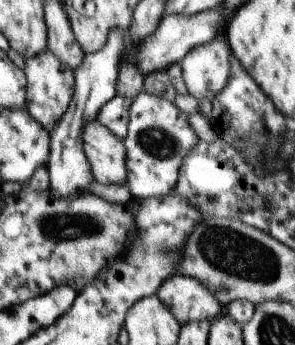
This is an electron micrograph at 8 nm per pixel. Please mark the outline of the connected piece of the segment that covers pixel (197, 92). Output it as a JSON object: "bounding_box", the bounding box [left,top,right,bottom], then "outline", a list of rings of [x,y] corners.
{"bounding_box":[180,36,231,101],"outline":[[[224,36],[196,46],[180,60],[182,76],[188,94],[198,101],[213,98],[227,86],[231,72],[231,48]]]}

